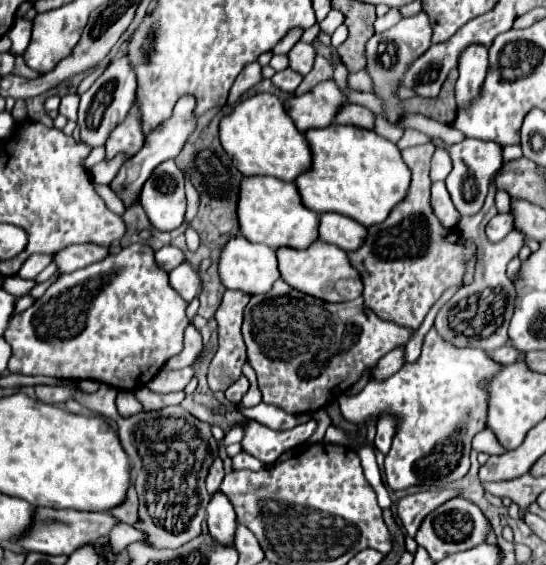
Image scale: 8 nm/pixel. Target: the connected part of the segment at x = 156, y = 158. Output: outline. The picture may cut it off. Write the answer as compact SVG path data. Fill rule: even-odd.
M183 94L183 96L179 98L179 102L175 104L171 118L167 118L167 120L161 122L157 128L153 128L153 130L147 134L147 138L145 138L141 150L139 150L131 160L127 160L127 162L121 166L119 174L117 174L115 180L113 180L115 188L131 188L131 190L139 192L141 186L145 184L145 180L151 176L151 172L153 172L161 162L179 156L179 152L183 150L185 142L189 140L189 136L191 136L191 134L195 132L195 128L197 128L197 118L199 118L199 116L197 116L197 112L195 112L195 96L193 96L193 94Z

